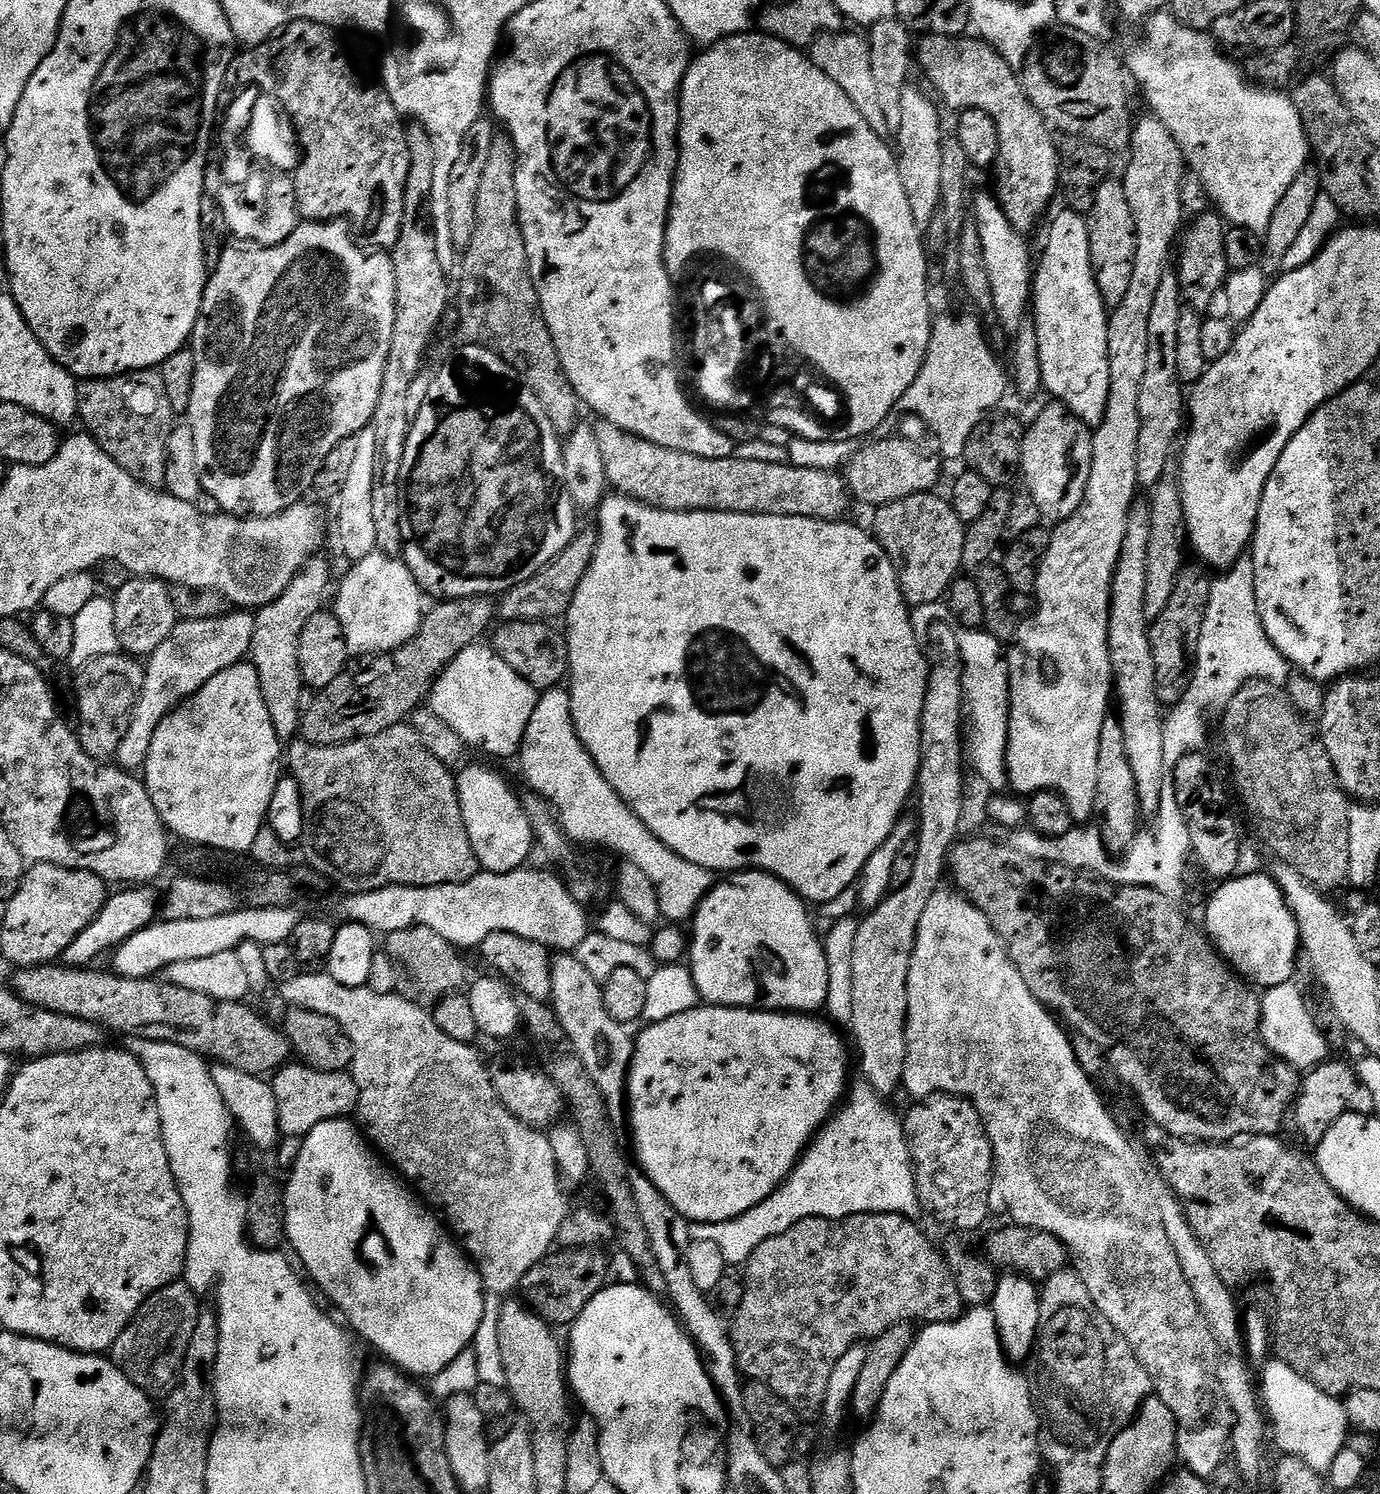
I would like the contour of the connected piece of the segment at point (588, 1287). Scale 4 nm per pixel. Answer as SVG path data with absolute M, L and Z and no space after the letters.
M566 1248L562 1255L572 1264L536 1264L522 1278L518 1289L525 1304L553 1326L571 1326L586 1310L590 1298L609 1283L607 1251L599 1248Z

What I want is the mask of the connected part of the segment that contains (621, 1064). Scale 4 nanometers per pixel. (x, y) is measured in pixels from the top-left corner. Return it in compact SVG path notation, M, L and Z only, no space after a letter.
M574 954L552 956L550 986L550 1007L562 1026L564 1040L572 1043L571 1051L580 1059L582 1066L586 1066L594 1086L598 1086L598 1094L602 1094L602 1102L606 1102L610 1122L617 1130L623 1129L628 1106L628 1071L636 1049L633 1033L628 1033L631 1032L629 1025L619 1024L610 1016L603 1002L601 981L596 980Z

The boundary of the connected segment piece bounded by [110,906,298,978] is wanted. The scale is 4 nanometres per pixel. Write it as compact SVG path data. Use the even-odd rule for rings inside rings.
M241 907L230 914L222 914L222 918L198 918L197 920L165 920L153 922L147 928L143 928L138 934L134 934L128 940L123 940L111 953L111 967L118 976L130 978L152 978L163 973L165 967L174 962L190 962L190 958L210 958L210 954L222 954L231 952L240 944L253 940L254 943L283 944L291 941L292 932L298 923L292 908L250 908Z

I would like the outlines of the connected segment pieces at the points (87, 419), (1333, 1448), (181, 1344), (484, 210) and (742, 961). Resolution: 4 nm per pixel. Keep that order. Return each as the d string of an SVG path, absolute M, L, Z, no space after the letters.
M159 371L126 372L118 376L84 378L79 381L79 423L84 423L87 435L98 442L98 446L126 474L148 488L165 487L168 465L168 443L178 414L170 406Z
M1269 1359L1263 1365L1263 1368L1262 1404L1266 1409L1267 1419L1270 1421L1271 1439L1272 1436L1276 1439L1277 1446L1281 1448L1279 1451L1283 1455L1293 1456L1302 1462L1306 1462L1306 1466L1310 1466L1310 1470L1321 1474L1328 1474L1334 1458L1337 1458L1339 1452L1349 1443L1348 1435L1350 1435L1350 1429L1348 1426L1348 1415L1343 1403L1337 1397L1318 1390L1318 1386L1314 1386L1314 1382L1302 1378L1302 1374L1298 1374L1289 1364L1283 1364L1278 1359Z
M187 1282L167 1284L144 1299L136 1317L126 1330L122 1330L118 1342L114 1342L110 1350L112 1363L118 1365L122 1374L126 1374L126 1378L130 1378L130 1382L147 1396L167 1398L180 1384L186 1350L190 1347L190 1337L194 1334L194 1326L198 1326L202 1311L199 1299L195 1287Z
M498 134L490 145L490 155L482 170L478 189L478 223L474 226L474 238L470 238L470 246L462 253L461 260L464 261L460 264L460 328L464 331L463 339L467 343L490 349L523 378L526 386L534 390L534 398L542 402L546 418L550 418L550 426L554 426L557 436L567 438L581 419L582 405L576 397L574 386L570 386L570 378L566 378L566 370L562 370L554 338L546 326L546 318L540 309L540 299L528 269L526 242L520 229L518 214L516 157L516 147L511 136Z
M749 870L737 872L717 883L702 898L697 906L695 915L690 920L692 934L690 932L690 943L687 945L686 964L692 970L694 986L698 990L701 1001L705 1005L718 1008L758 1008L766 1012L794 1012L797 1014L816 1014L826 1005L826 994L830 986L830 974L826 970L826 954L821 937L816 937L816 928L808 917L809 905L800 899L800 895L787 884L783 884L778 877L768 872Z

